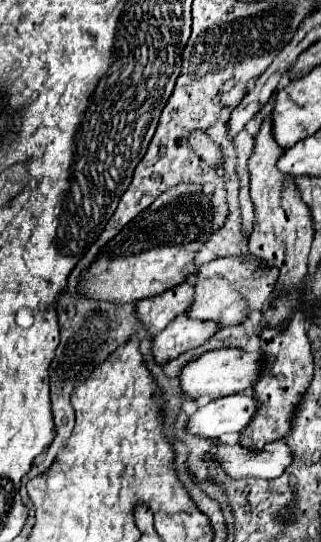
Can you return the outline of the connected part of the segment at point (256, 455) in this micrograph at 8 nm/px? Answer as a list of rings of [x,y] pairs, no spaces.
[[[277,440],[267,442],[261,450],[251,450],[241,444],[215,444],[207,458],[231,478],[277,478],[291,464],[289,448]]]

